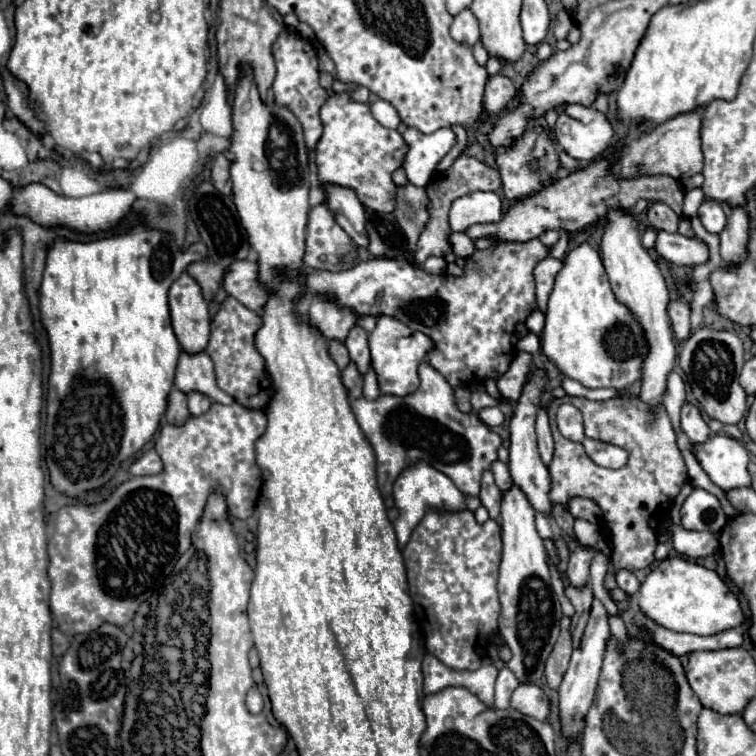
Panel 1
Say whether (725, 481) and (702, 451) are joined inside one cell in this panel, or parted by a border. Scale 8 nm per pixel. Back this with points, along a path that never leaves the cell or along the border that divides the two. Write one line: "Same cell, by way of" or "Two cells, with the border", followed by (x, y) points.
Same cell, by way of (709, 463)

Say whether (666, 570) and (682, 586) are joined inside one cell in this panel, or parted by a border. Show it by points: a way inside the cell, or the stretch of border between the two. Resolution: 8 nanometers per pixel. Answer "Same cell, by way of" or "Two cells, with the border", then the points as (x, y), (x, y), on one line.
Same cell, by way of (674, 579)

